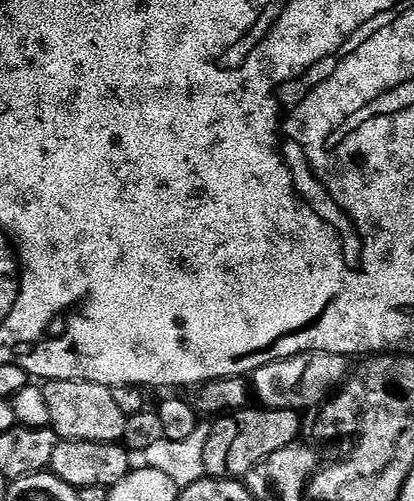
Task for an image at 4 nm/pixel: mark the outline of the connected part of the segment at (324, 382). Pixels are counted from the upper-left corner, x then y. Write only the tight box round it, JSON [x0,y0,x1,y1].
[249,352,349,410]

